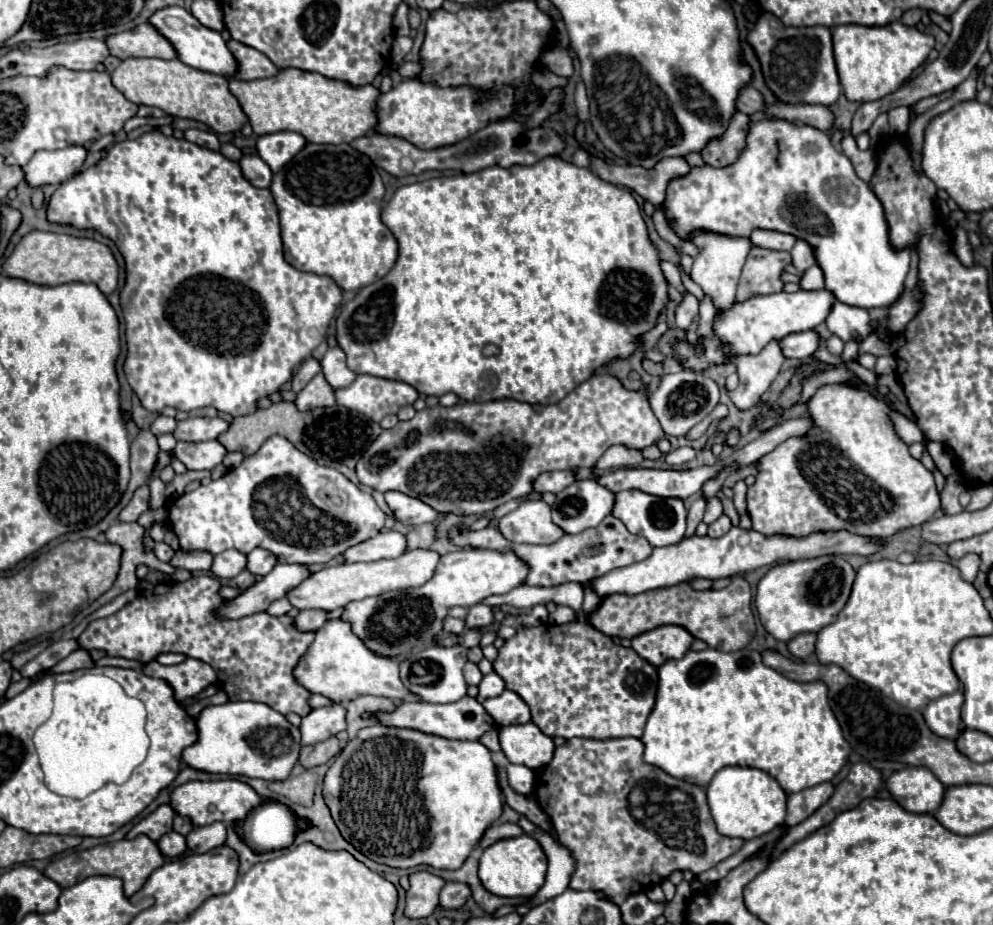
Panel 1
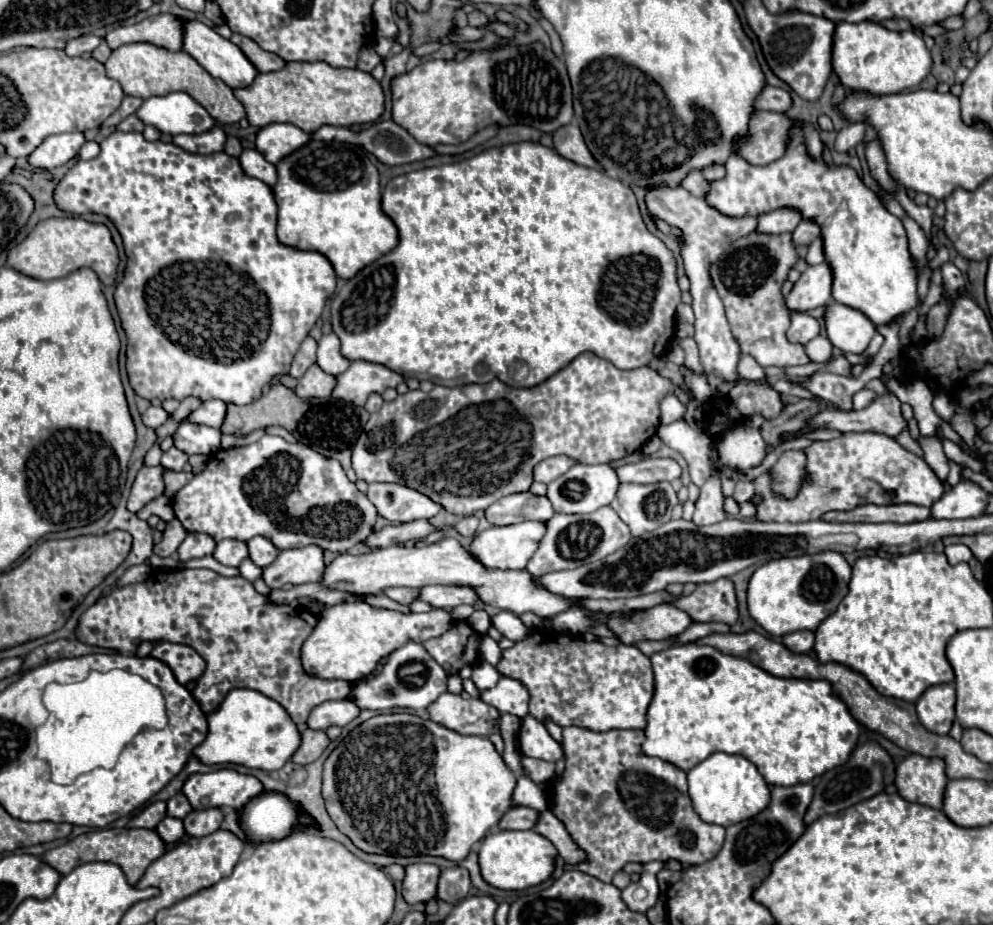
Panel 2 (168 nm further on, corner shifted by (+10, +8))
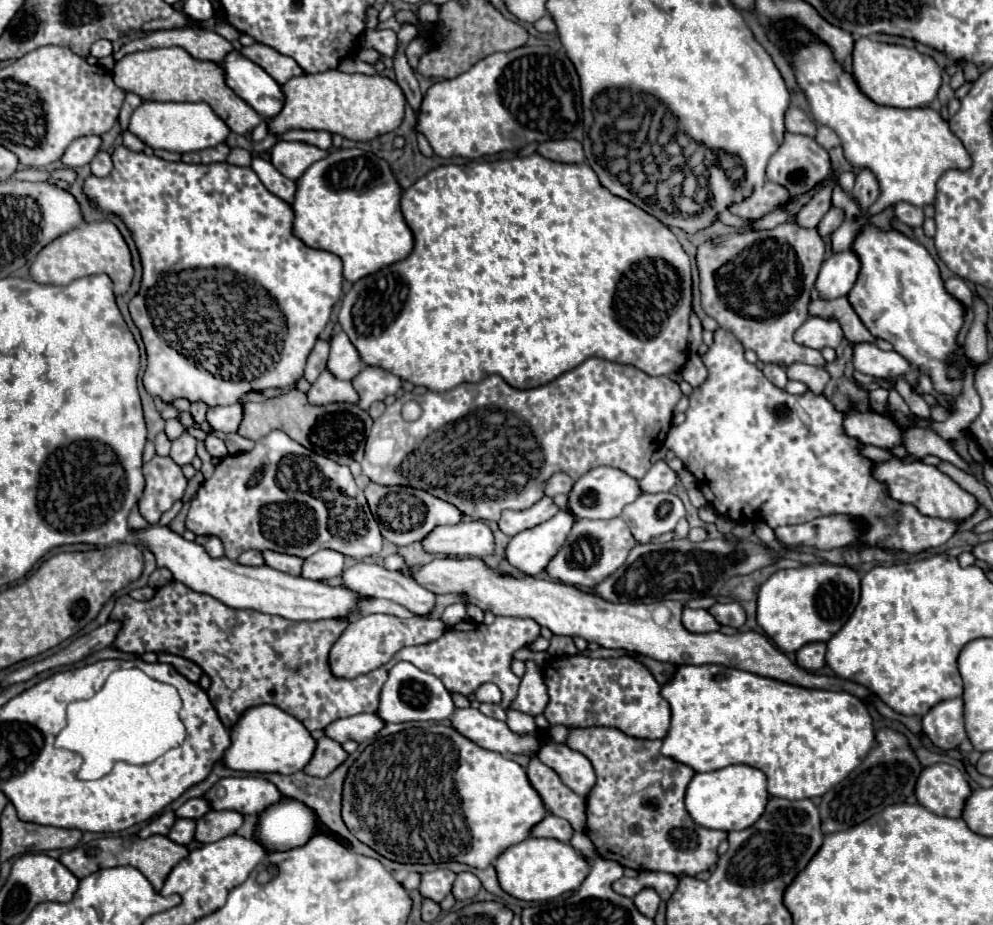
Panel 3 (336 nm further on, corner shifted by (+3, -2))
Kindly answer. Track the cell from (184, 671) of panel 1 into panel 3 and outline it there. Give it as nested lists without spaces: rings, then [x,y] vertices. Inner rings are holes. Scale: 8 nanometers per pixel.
[[[159,653],[157,657],[159,657],[161,663],[169,663],[169,665],[173,665],[183,677],[187,677],[187,679],[193,681],[193,683],[197,683],[199,677],[201,677],[201,673],[203,673],[201,667],[197,667],[197,663],[193,663],[193,661],[185,659],[185,657],[171,655],[171,653]]]

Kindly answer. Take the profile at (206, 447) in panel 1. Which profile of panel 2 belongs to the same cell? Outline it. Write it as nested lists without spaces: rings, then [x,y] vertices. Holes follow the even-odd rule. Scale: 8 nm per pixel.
[[[182,423],[172,439],[174,447],[186,455],[214,455],[220,451],[220,431],[212,427]]]

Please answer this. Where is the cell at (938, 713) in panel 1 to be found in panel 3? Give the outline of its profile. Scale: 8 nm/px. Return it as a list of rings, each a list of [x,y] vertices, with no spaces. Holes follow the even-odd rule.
[[[963,699],[937,703],[923,719],[923,733],[941,749],[957,749],[967,737],[963,727]]]

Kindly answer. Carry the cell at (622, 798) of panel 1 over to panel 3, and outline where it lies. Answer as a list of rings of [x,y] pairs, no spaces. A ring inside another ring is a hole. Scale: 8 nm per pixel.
[[[587,727],[573,729],[567,745],[583,753],[597,773],[597,783],[587,799],[587,835],[601,857],[635,871],[663,871],[675,877],[697,875],[717,863],[717,847],[727,833],[693,823],[683,797],[695,771],[663,757],[661,739],[629,737],[615,727]],[[649,769],[657,769],[663,776]],[[643,771],[647,773],[641,775]],[[654,783],[657,785],[648,789]]]

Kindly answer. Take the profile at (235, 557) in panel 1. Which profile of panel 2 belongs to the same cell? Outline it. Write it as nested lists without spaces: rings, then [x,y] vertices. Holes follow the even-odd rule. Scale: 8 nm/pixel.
[[[222,539],[216,543],[214,549],[214,559],[218,559],[224,565],[240,565],[242,559],[248,557],[248,547],[242,541],[234,541],[234,539]]]

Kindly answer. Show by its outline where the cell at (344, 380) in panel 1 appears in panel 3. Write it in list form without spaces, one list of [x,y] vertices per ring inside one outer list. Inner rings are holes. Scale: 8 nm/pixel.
[[[339,331],[331,339],[331,355],[327,361],[327,369],[337,379],[353,379],[363,367],[365,365],[359,357],[359,351],[355,349],[355,345],[349,341],[345,331]]]

